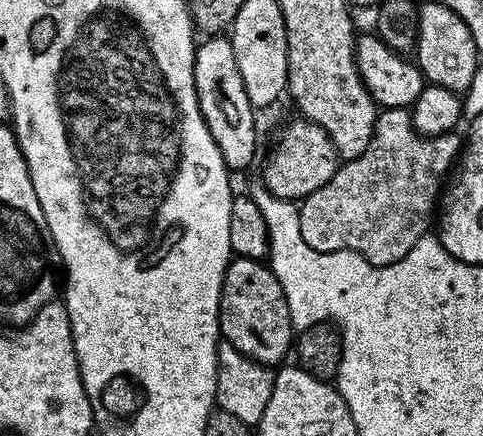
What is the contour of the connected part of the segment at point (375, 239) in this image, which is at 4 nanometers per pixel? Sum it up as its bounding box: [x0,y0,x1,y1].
[299,109,463,265]

